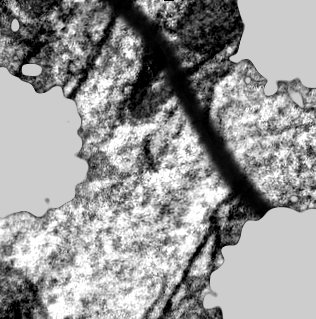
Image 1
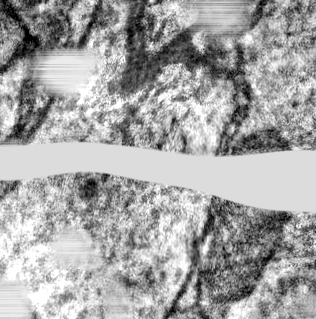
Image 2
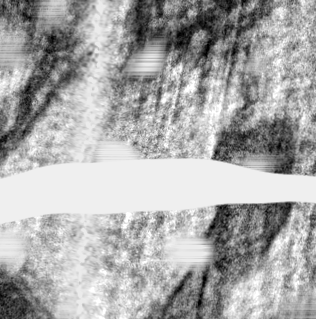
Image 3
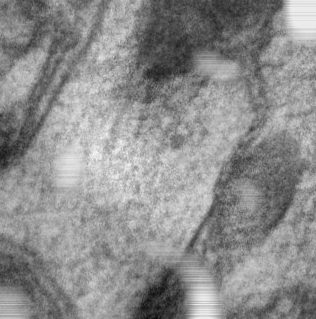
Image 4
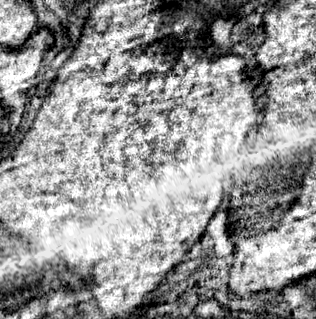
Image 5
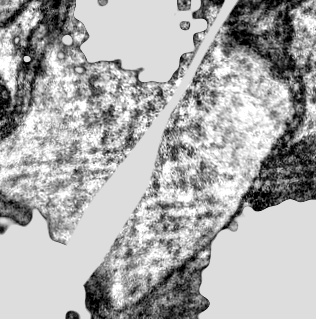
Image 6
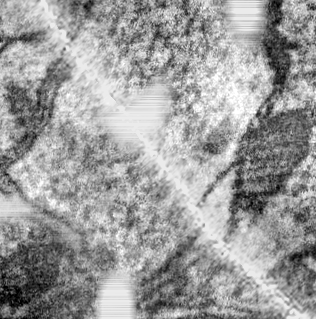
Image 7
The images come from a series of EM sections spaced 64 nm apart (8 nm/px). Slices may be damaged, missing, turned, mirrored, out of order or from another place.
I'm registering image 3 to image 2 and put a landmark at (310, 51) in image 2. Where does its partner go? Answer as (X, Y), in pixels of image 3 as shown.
(308, 49)

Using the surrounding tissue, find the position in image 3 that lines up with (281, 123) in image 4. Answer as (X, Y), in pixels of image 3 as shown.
(281, 98)

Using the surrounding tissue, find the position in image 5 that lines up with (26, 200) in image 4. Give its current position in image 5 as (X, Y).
(18, 204)

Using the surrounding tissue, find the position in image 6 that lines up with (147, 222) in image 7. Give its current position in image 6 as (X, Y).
(156, 226)

